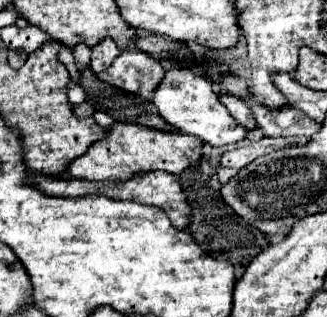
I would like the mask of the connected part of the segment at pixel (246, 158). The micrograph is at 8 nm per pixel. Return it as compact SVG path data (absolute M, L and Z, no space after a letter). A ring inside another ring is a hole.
M262 138L260 142L254 142L250 146L244 146L244 148L236 148L236 150L230 150L222 156L222 166L228 166L228 168L244 168L248 166L252 160L264 156L272 152L272 138Z

